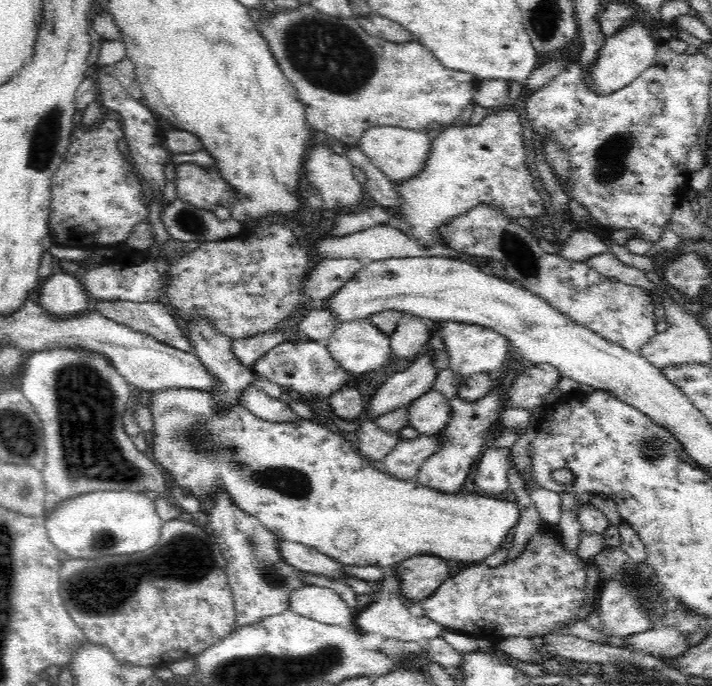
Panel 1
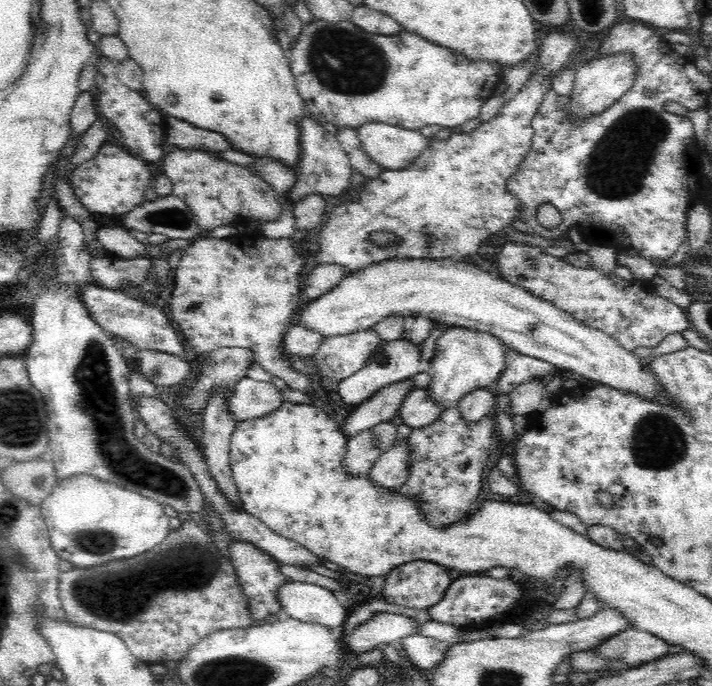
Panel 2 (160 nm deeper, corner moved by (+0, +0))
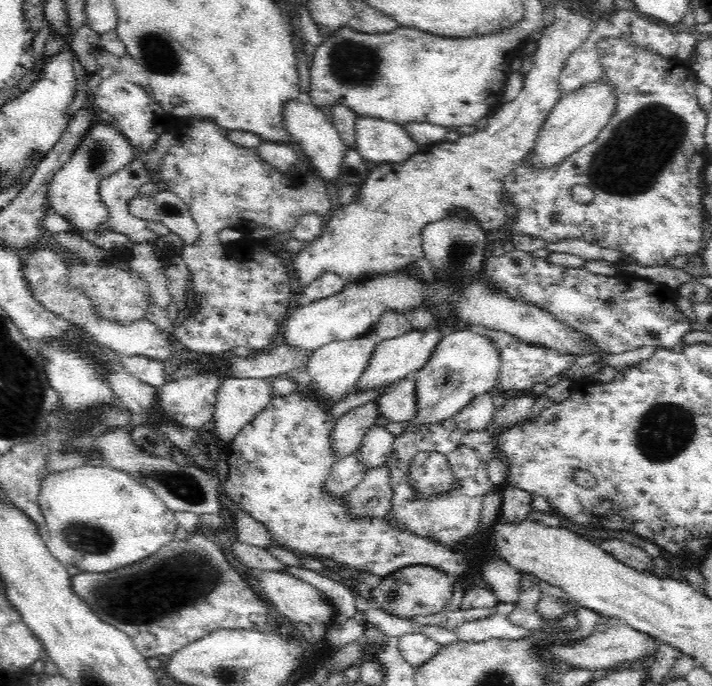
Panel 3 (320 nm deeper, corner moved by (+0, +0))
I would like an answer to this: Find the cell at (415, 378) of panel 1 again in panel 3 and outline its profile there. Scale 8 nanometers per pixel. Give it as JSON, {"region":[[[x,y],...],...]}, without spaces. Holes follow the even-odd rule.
{"region":[[[378,402],[351,409],[344,414],[330,431],[330,442],[338,459],[354,454],[360,448],[363,438],[369,428],[376,425],[376,420],[382,417]]]}

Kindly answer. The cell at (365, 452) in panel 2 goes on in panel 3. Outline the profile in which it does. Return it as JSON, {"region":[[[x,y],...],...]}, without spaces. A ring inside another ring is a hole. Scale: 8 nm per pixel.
{"region":[[[359,453],[338,459],[326,480],[326,494],[333,498],[342,498],[350,493],[366,476],[367,468],[360,462]]]}

